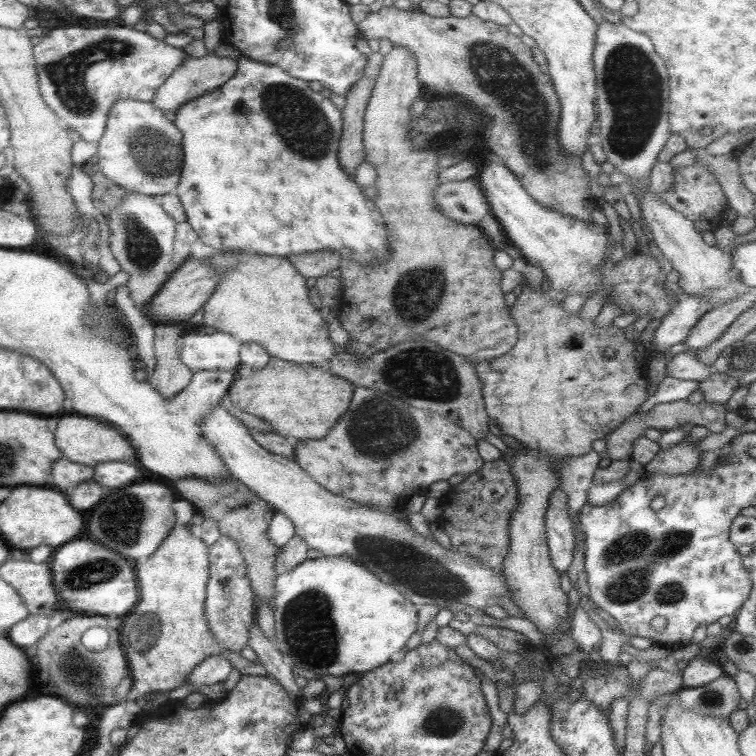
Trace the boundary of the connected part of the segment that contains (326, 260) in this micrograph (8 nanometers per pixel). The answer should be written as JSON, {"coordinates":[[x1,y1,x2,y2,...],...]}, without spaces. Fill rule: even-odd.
{"coordinates":[[315,251,305,255,289,255,286,259,291,262,295,271,305,279,317,279,330,275,335,268,338,268,340,261,337,251]]}

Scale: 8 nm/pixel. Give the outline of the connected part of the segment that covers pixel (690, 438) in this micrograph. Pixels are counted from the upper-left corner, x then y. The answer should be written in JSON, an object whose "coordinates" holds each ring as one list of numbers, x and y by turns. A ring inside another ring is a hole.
{"coordinates":[[694,426,689,435,677,444,659,449,653,458,644,465,647,474,691,474,699,469,697,442,710,432,701,426]]}

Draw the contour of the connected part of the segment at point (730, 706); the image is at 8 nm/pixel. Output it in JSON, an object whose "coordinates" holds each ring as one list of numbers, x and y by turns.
{"coordinates":[[726,674,695,688,681,688,679,705,685,711,699,715,715,715,728,718,731,711,737,709,740,696,733,677]]}

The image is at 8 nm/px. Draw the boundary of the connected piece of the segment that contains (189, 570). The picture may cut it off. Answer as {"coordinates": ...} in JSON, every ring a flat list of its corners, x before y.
{"coordinates":[[173,524,147,559,132,563,138,599,119,630,121,646,131,679,143,680,153,693,169,692,187,682,189,672,208,656,237,656,223,651,211,635,203,614,205,584,208,578,208,547,191,535,185,525]]}

